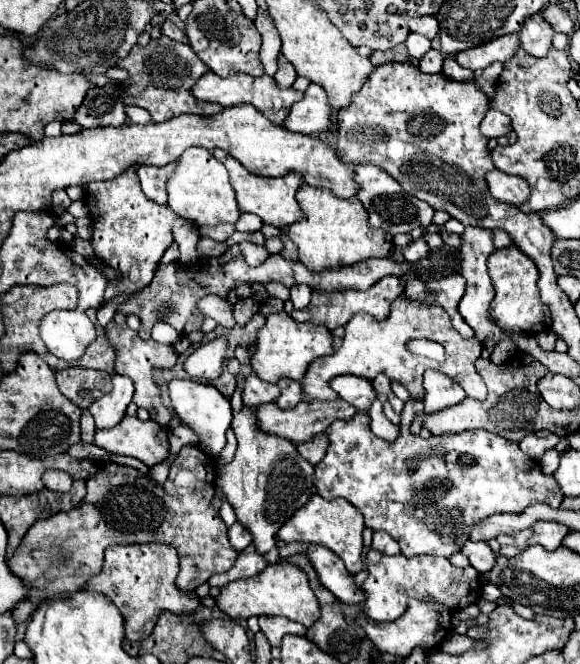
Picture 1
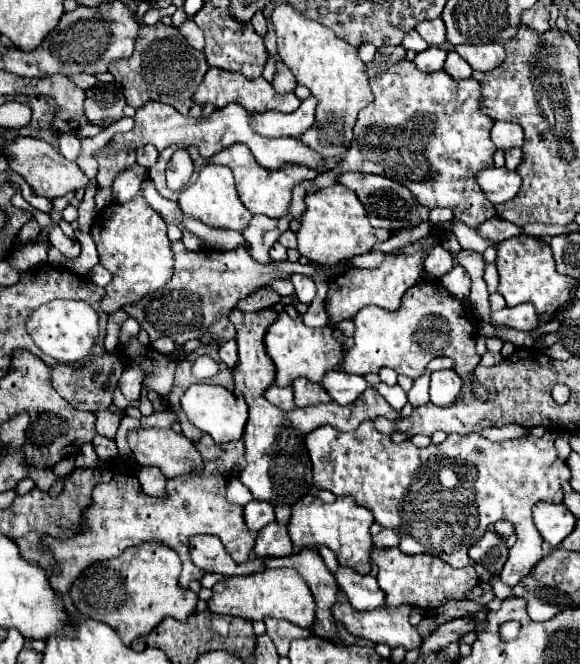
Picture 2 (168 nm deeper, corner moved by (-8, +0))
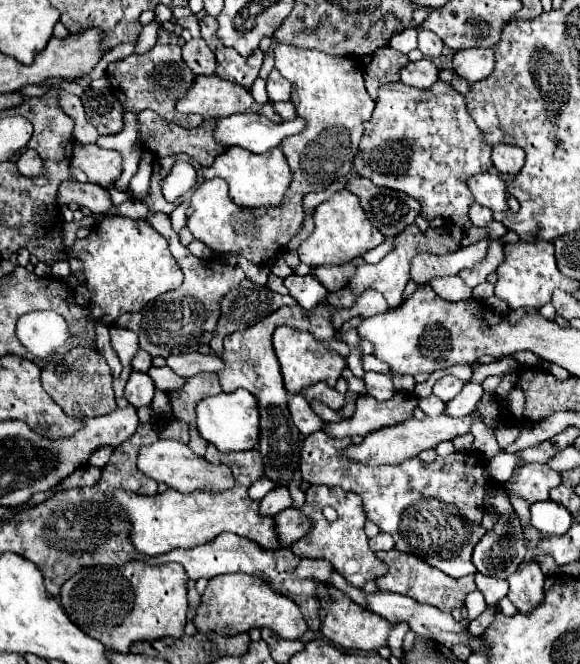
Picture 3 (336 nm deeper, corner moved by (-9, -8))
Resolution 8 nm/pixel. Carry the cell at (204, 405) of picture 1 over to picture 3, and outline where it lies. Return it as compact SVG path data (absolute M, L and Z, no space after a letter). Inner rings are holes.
M232 391L220 393L214 397L206 397L196 407L198 413L198 431L200 435L216 445L222 453L230 451L250 451L258 445L260 439L260 413L258 399L248 391Z

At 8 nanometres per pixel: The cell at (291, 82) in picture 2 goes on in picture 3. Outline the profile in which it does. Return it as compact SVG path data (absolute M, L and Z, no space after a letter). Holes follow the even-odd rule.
M276 69L270 71L270 77L266 81L268 87L268 97L270 101L290 101L290 85L284 77L280 77L280 73Z

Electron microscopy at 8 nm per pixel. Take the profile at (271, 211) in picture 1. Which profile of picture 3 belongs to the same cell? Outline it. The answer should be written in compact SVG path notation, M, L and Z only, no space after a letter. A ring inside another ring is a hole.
M228 147L224 153L220 153L210 167L204 167L204 177L222 177L228 187L230 187L230 199L236 205L244 207L276 207L280 205L290 181L292 181L292 171L286 163L286 157L280 147L270 149L268 153L256 155L250 151L244 151L240 147Z

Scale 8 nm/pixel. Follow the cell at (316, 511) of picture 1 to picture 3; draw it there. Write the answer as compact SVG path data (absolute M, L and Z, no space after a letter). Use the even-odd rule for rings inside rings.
M310 485L310 489L306 491L306 503L302 505L302 511L308 513L308 517L314 519L314 529L302 537L300 541L296 541L290 549L294 555L298 557L314 557L314 559L328 559L332 561L332 567L346 579L350 581L354 587L364 587L366 581L374 581L380 575L388 573L388 565L380 563L378 557L374 557L374 553L368 547L368 537L364 533L364 521L366 521L366 513L362 509L362 501L356 493L344 491L340 487L328 487L328 485ZM332 505L338 511L338 519L336 521L326 521L326 517L322 515L322 507Z

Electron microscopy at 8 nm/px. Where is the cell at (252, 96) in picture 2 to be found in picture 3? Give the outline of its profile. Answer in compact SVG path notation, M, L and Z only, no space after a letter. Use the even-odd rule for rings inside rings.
M194 77L192 89L188 89L186 95L176 101L176 109L180 113L198 113L204 119L220 119L220 117L228 117L234 113L260 113L274 123L282 121L280 115L276 115L276 111L272 109L272 103L258 105L246 89L240 89L240 85L232 85L230 81L224 81L220 77Z

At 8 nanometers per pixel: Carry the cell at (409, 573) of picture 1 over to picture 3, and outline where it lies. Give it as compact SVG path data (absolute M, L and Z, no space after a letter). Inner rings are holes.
M390 549L390 551L378 551L376 557L388 565L388 573L384 577L376 579L376 585L378 585L380 591L408 595L408 597L416 599L418 603L428 603L428 605L434 605L440 611L448 611L448 613L454 611L454 609L462 609L464 607L464 597L470 591L476 591L474 575L464 575L460 579L452 579L446 573L438 571L436 567L428 565L426 561L418 559L416 555L402 553L398 549Z

